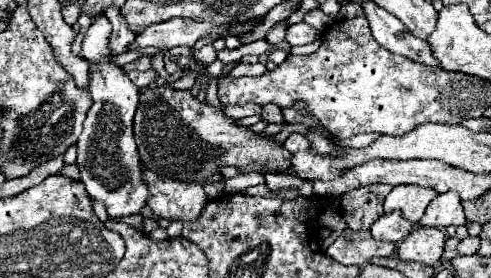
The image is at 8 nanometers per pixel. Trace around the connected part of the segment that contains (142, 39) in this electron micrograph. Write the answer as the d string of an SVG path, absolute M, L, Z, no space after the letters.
M174 18L170 22L152 24L142 30L142 34L136 34L136 38L130 42L128 50L140 50L146 46L156 46L160 50L170 50L174 46L188 46L192 48L194 42L210 32L226 30L228 26L210 26L206 22L194 22L186 18Z

